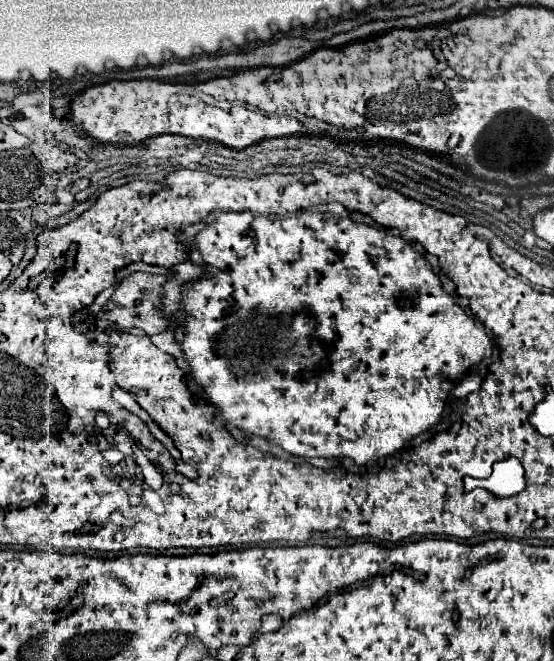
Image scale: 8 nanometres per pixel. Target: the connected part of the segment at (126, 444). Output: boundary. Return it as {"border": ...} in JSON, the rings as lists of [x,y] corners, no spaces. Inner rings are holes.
{"border":[[[119,431],[114,435],[116,448],[124,455],[124,457],[130,457],[132,455],[132,446],[134,444],[133,439],[131,439],[123,431]]]}

